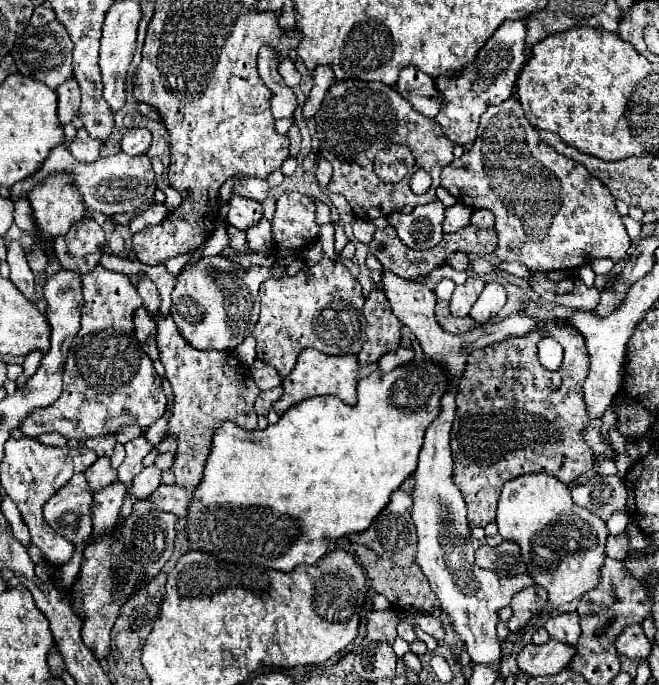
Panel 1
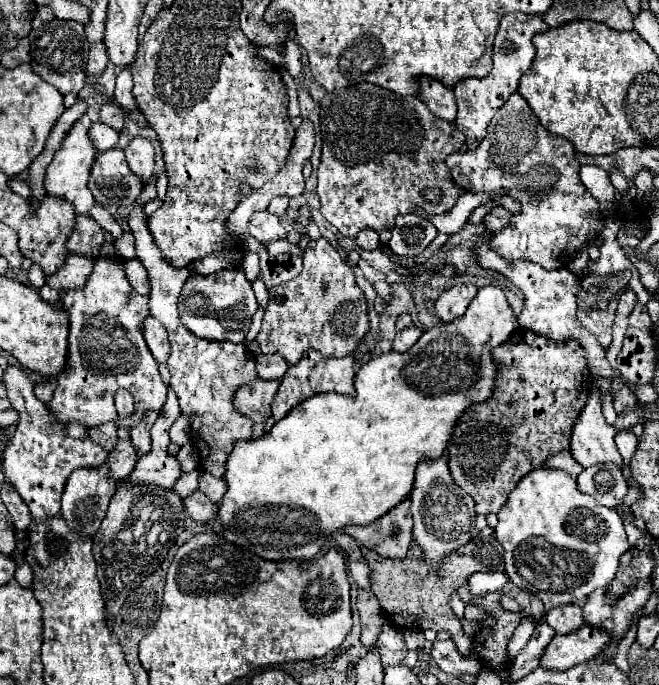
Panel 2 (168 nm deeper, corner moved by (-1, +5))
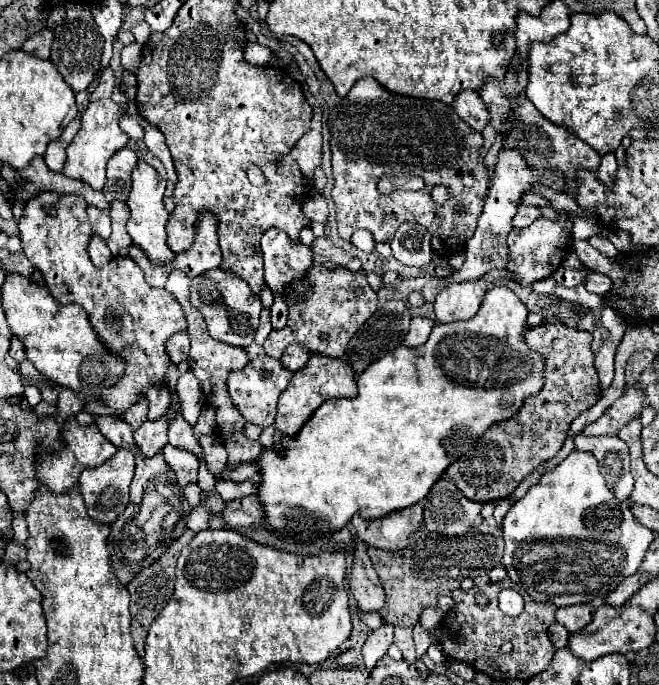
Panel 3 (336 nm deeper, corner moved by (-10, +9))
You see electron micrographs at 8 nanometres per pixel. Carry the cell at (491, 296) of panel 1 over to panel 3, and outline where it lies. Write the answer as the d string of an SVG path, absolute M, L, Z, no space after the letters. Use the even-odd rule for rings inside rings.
M490 288L474 318L436 324L422 346L400 346L388 352L358 376L358 396L326 400L296 436L282 438L280 452L264 448L256 464L260 466L258 500L268 530L288 542L314 542L344 528L354 514L380 518L422 500L444 470L472 446L476 436L490 424L512 416L524 396L542 388L540 354L524 344L526 316L528 308L510 288Z

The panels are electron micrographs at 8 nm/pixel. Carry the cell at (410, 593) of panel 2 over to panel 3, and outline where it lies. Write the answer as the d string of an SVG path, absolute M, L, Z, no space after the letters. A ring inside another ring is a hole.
M420 528L404 552L388 552L368 548L368 556L386 590L386 606L380 610L382 618L394 626L416 626L422 610L438 606L438 596L450 596L464 578L476 578L502 562L502 536L468 532L464 536L440 536Z

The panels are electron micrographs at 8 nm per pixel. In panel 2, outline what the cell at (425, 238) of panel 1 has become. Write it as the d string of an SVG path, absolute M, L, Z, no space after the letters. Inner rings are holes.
M399 216L395 228L391 230L389 250L397 256L419 256L427 244L437 236L437 228L421 216Z

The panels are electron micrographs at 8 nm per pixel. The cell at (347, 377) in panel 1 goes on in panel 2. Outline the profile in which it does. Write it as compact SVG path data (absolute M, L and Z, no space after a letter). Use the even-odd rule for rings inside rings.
M307 350L303 354L303 358L295 366L289 366L287 374L283 376L281 386L271 404L273 418L275 420L285 418L289 414L289 410L293 410L297 404L301 404L307 398L321 394L321 392L337 392L337 394L345 394L345 396L355 396L355 386L353 386L355 368L357 368L355 358L351 354L345 358L325 358L325 356L319 356L317 350Z

